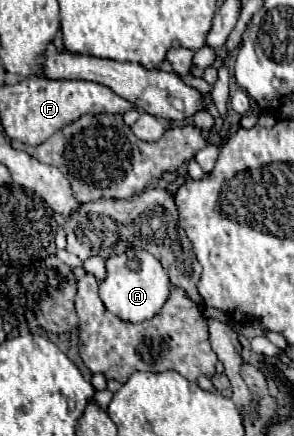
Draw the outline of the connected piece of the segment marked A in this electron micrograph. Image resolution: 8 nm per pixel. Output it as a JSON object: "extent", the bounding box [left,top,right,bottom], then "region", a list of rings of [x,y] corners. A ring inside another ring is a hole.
{"extent":[99,249,171,323],"region":[[[131,249],[107,259],[107,277],[99,283],[99,297],[107,311],[129,323],[143,323],[155,317],[165,305],[171,291],[169,277],[161,263],[147,251]]]}

